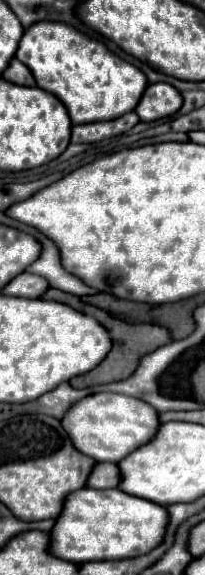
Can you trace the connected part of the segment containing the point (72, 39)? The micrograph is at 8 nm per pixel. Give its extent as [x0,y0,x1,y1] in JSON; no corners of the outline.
[17,21,149,125]

